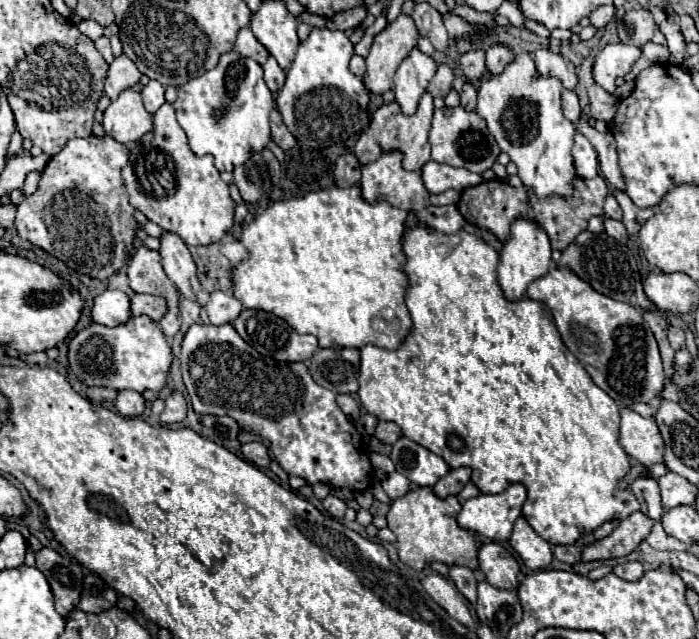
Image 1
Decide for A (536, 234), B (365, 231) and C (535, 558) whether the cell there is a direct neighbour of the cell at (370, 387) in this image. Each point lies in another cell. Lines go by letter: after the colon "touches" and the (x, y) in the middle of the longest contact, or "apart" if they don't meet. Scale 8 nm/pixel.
A: touches (501, 287)
B: touches (404, 298)
C: touches (535, 531)

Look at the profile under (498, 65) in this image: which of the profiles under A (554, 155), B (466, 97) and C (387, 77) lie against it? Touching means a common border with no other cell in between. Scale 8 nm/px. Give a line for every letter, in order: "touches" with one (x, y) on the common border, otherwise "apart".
A: touches (503, 69)
B: apart
C: apart

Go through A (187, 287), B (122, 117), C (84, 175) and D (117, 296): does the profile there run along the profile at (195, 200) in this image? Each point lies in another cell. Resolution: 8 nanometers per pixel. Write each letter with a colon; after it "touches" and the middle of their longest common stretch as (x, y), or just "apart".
A: touches (177, 236)
B: touches (152, 122)
C: touches (123, 181)
D: apart

